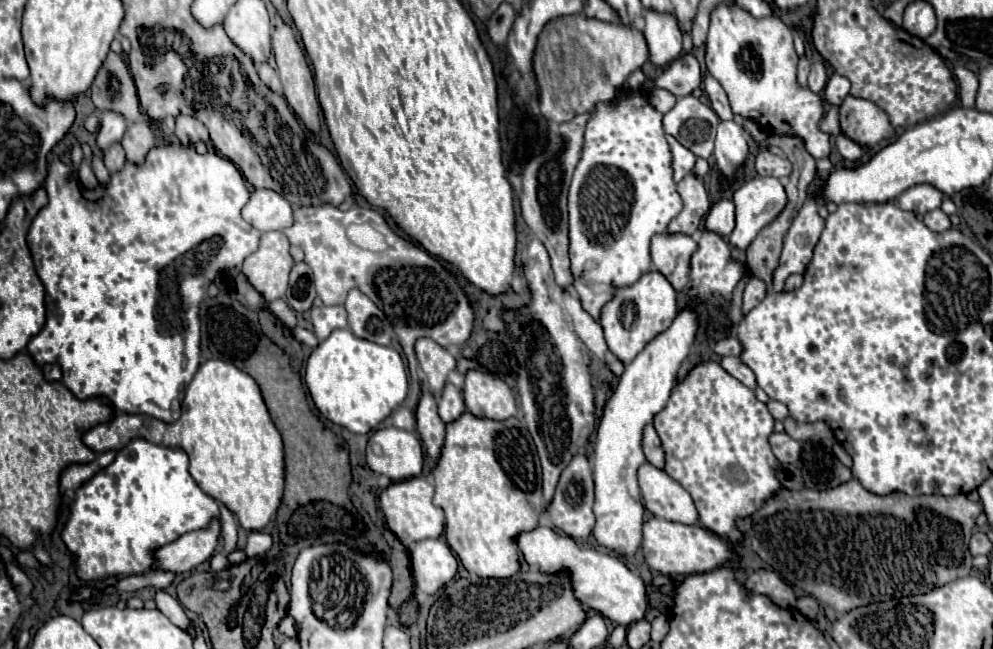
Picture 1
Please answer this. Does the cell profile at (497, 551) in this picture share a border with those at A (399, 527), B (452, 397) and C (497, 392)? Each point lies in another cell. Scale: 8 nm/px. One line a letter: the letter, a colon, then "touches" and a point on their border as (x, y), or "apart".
A: touches (436, 504)
B: touches (456, 418)
C: touches (490, 418)

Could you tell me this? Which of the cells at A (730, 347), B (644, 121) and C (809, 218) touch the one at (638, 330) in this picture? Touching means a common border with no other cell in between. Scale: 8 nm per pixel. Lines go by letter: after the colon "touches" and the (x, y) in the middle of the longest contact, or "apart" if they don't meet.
A: apart
B: touches (620, 288)
C: apart

